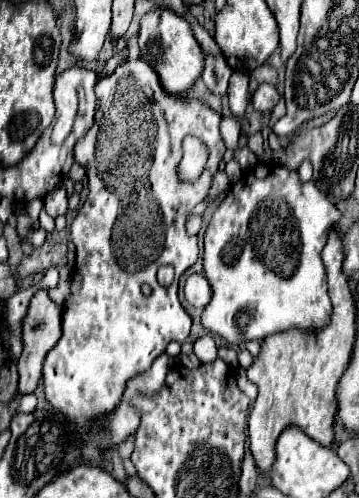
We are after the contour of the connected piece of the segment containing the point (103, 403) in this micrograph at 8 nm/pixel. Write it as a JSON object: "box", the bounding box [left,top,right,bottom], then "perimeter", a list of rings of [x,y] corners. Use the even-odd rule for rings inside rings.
{"box":[42,60,226,442],"perimeter":[[[126,60],[122,62],[114,72],[106,74],[106,76],[100,76],[96,86],[94,86],[94,92],[96,92],[96,120],[94,120],[94,126],[88,130],[90,134],[84,136],[76,146],[74,146],[74,160],[76,164],[80,164],[84,170],[86,170],[86,176],[88,176],[88,196],[84,200],[84,206],[78,210],[76,218],[72,220],[70,224],[70,242],[74,242],[76,246],[76,264],[74,264],[74,276],[72,276],[72,288],[70,288],[70,296],[64,300],[64,312],[62,312],[62,338],[58,340],[58,344],[48,352],[46,360],[44,360],[44,374],[42,374],[42,382],[44,382],[44,396],[46,396],[46,402],[48,406],[58,414],[62,416],[68,424],[72,424],[72,430],[74,434],[78,436],[78,442],[88,442],[88,436],[90,436],[90,430],[94,426],[102,426],[102,420],[108,418],[110,414],[114,414],[114,410],[118,408],[120,400],[122,400],[122,394],[124,394],[124,386],[144,374],[152,362],[164,354],[168,342],[176,340],[176,342],[184,342],[190,334],[190,326],[192,326],[192,318],[186,314],[186,310],[182,308],[180,300],[178,300],[178,280],[180,276],[196,262],[198,258],[198,240],[194,236],[188,236],[186,234],[186,222],[194,210],[194,206],[204,200],[208,196],[208,190],[212,188],[212,178],[214,174],[218,172],[218,164],[226,152],[224,148],[224,142],[220,138],[220,132],[218,132],[218,124],[220,124],[220,114],[214,112],[204,100],[188,100],[184,96],[176,96],[176,94],[168,94],[162,86],[160,86],[160,78],[158,74],[144,62],[144,60]],[[186,136],[194,136],[194,138],[200,138],[204,142],[204,146],[208,148],[208,160],[206,160],[206,166],[202,170],[202,174],[196,178],[196,180],[180,180],[178,178],[178,166],[180,166],[180,160],[182,160],[182,142]],[[160,266],[174,266],[174,282],[168,286],[168,288],[162,288],[156,280],[156,272]],[[142,284],[150,284],[152,288],[152,294],[146,298],[142,294]]]}

